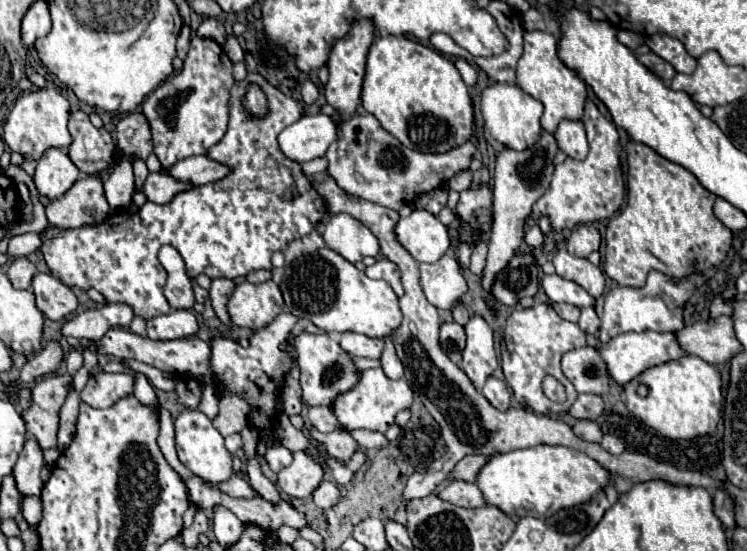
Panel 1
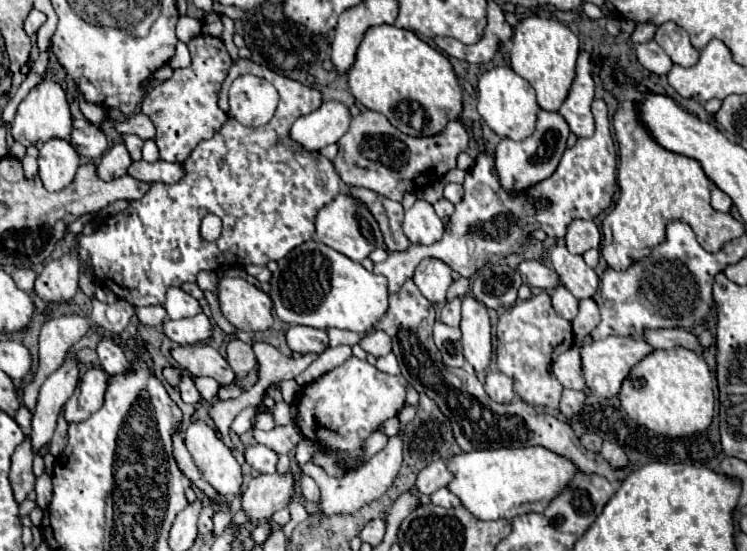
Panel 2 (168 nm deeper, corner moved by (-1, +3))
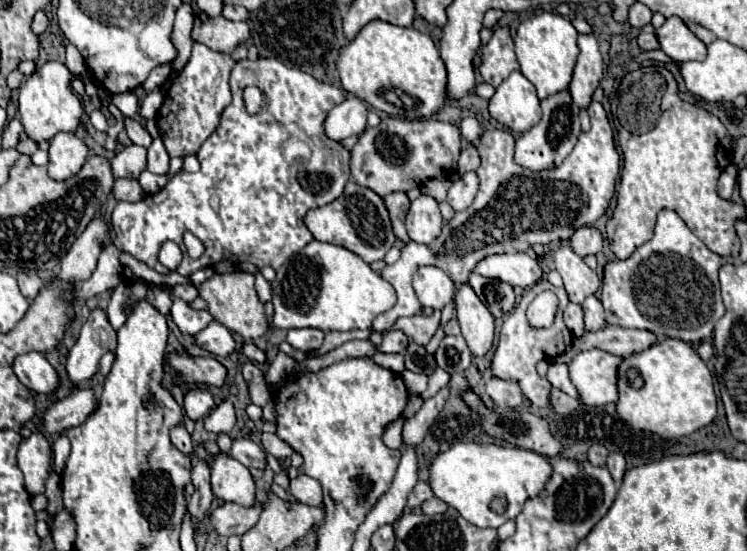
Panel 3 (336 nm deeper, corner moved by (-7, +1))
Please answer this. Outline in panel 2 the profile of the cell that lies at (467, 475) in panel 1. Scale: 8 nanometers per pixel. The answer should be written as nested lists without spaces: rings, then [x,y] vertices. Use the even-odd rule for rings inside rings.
[[[439,459],[439,461],[433,461],[431,465],[427,465],[425,469],[419,471],[415,487],[417,487],[419,493],[431,495],[431,493],[435,493],[437,489],[447,487],[447,485],[451,483],[451,479],[453,479],[453,473],[449,471],[447,461]]]

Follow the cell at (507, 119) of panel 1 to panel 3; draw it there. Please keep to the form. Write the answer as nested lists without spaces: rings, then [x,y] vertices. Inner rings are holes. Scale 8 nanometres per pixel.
[[[513,71],[491,97],[489,113],[515,133],[529,131],[541,119],[539,97],[533,83],[525,79],[523,73]]]

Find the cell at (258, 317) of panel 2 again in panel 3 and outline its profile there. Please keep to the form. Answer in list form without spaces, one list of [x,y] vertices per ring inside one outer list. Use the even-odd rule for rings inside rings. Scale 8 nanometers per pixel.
[[[243,271],[227,273],[227,275],[215,273],[205,283],[201,283],[197,289],[199,289],[199,297],[205,299],[207,311],[213,315],[213,319],[223,323],[229,331],[239,333],[245,339],[257,339],[257,337],[267,333],[269,325],[265,319],[265,307],[257,297],[253,273],[243,273]]]

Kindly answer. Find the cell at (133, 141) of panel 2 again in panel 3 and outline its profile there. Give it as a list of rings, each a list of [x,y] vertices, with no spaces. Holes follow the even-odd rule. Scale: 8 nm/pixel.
[[[123,117],[125,121],[125,129],[127,129],[127,135],[129,139],[135,143],[135,145],[143,145],[143,147],[149,147],[151,145],[151,135],[145,127],[139,125],[139,121],[131,119],[131,117]]]

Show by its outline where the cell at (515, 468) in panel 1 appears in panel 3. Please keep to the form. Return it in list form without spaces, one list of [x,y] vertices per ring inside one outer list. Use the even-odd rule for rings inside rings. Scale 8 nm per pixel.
[[[455,443],[435,455],[427,467],[427,483],[433,495],[455,507],[463,519],[477,527],[501,527],[505,521],[515,519],[523,503],[531,495],[543,491],[547,479],[551,477],[551,463],[535,453],[519,447],[499,447],[493,443]],[[495,497],[505,497],[507,507],[503,513],[493,513],[489,503]]]

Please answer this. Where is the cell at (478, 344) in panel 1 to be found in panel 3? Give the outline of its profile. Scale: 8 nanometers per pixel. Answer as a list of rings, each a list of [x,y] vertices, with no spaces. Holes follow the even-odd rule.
[[[463,283],[455,293],[455,313],[461,327],[461,335],[465,337],[471,353],[483,357],[491,349],[495,325],[493,315],[479,301],[469,283]]]

